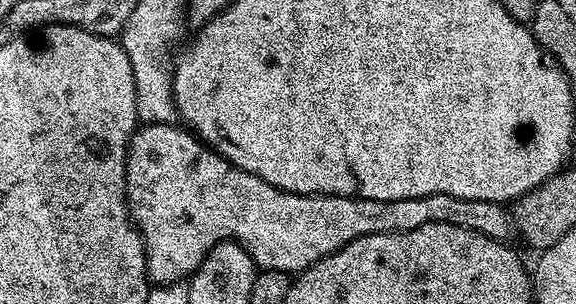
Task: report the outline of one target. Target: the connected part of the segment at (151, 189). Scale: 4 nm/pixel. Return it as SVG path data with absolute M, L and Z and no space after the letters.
M146 125L135 128L130 137L130 145L126 149L126 204L130 206L130 216L138 232L142 234L142 242L146 248L146 276L155 286L170 285L174 281L186 281L200 267L200 263L221 241L236 241L244 246L248 255L254 260L259 270L271 269L272 271L284 271L291 275L297 275L306 269L311 269L320 259L340 251L348 243L360 239L364 235L380 235L381 233L403 233L412 231L416 227L424 227L424 223L452 223L452 227L468 227L468 231L480 231L480 235L488 235L497 241L509 242L510 236L515 236L514 219L511 210L505 204L497 201L485 201L484 199L460 199L456 195L424 195L416 199L396 199L395 201L377 201L376 199L364 199L363 197L325 197L316 195L304 195L303 193L289 193L283 189L272 187L272 183L264 183L256 175L236 167L226 157L221 157L213 149L207 147L189 128L177 129L174 125Z

